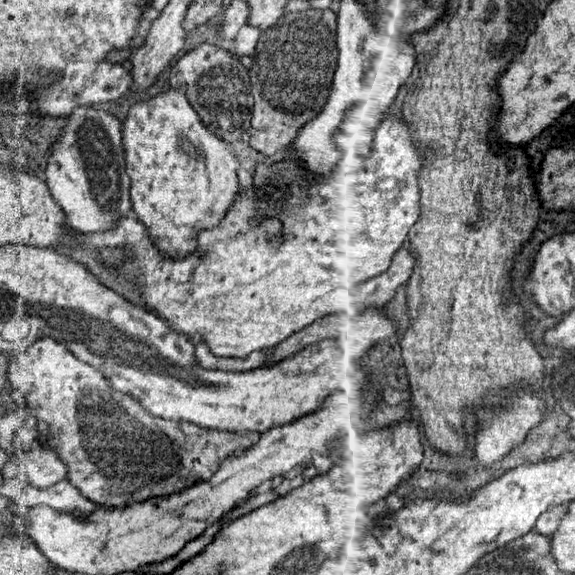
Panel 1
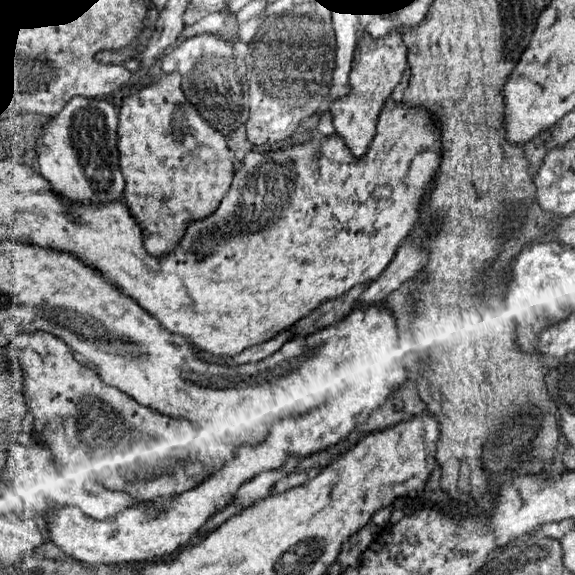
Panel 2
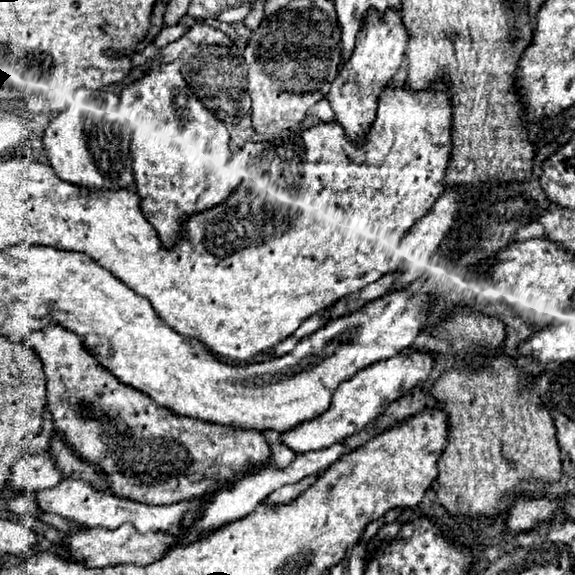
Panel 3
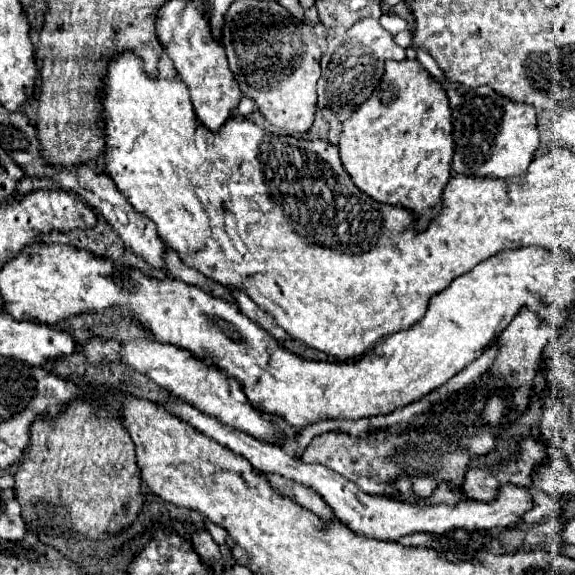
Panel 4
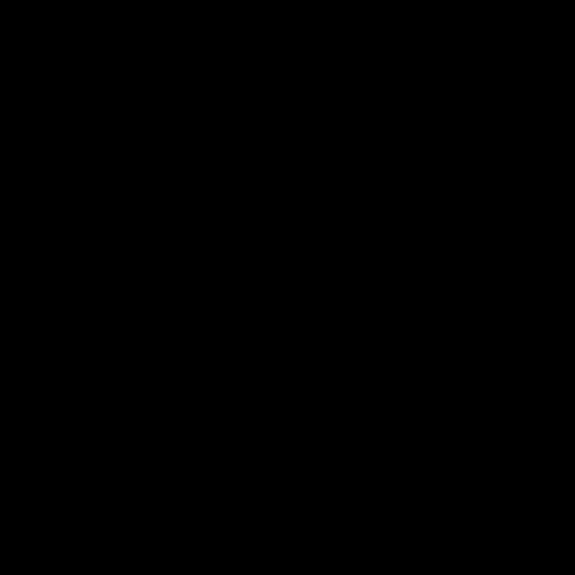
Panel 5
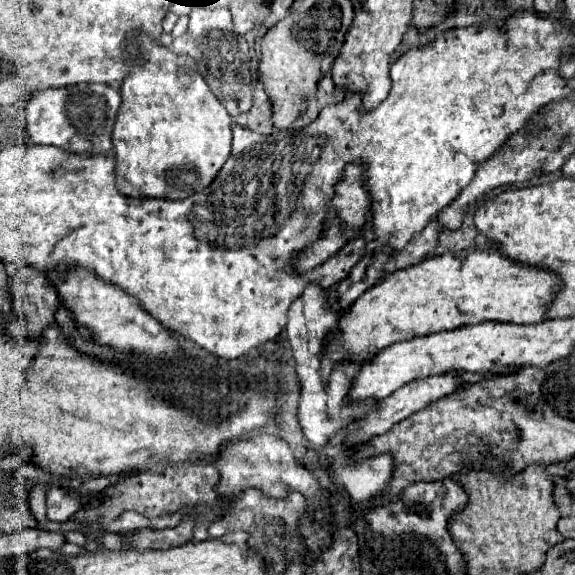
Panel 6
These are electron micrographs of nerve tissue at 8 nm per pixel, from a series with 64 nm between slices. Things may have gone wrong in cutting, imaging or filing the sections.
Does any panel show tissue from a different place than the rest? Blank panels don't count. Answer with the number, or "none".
none

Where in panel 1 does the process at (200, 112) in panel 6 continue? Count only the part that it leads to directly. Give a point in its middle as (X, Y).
(183, 180)

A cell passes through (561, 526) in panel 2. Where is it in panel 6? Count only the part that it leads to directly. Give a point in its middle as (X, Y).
(571, 527)

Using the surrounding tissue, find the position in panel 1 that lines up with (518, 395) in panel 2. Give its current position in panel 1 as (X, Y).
(512, 391)

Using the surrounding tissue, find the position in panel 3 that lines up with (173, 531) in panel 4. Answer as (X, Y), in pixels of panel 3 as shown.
(408, 533)

